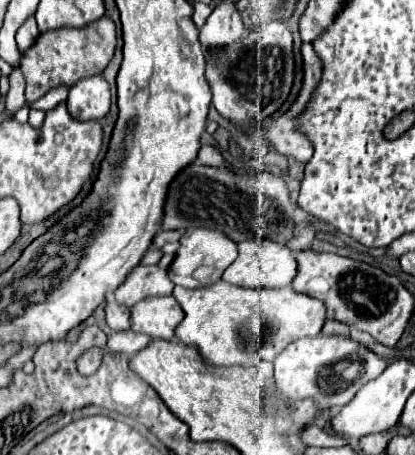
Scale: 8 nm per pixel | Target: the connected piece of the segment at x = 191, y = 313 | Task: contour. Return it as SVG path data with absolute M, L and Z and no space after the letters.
M219 280L211 286L187 290L175 286L173 296L185 312L185 318L175 330L175 338L183 344L195 344L205 358L205 362L213 366L257 366L261 360L273 362L275 356L285 350L291 342L307 336L317 336L325 322L325 304L307 294L295 292L291 286L285 288L241 288L233 286L225 280Z

